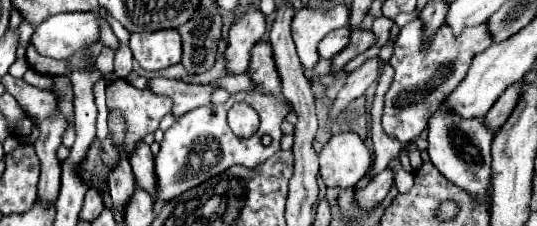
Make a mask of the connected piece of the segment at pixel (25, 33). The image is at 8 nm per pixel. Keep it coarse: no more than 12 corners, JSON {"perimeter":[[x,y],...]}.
{"perimeter":[[26,20],[19,26],[17,58],[25,56],[34,30]]}

